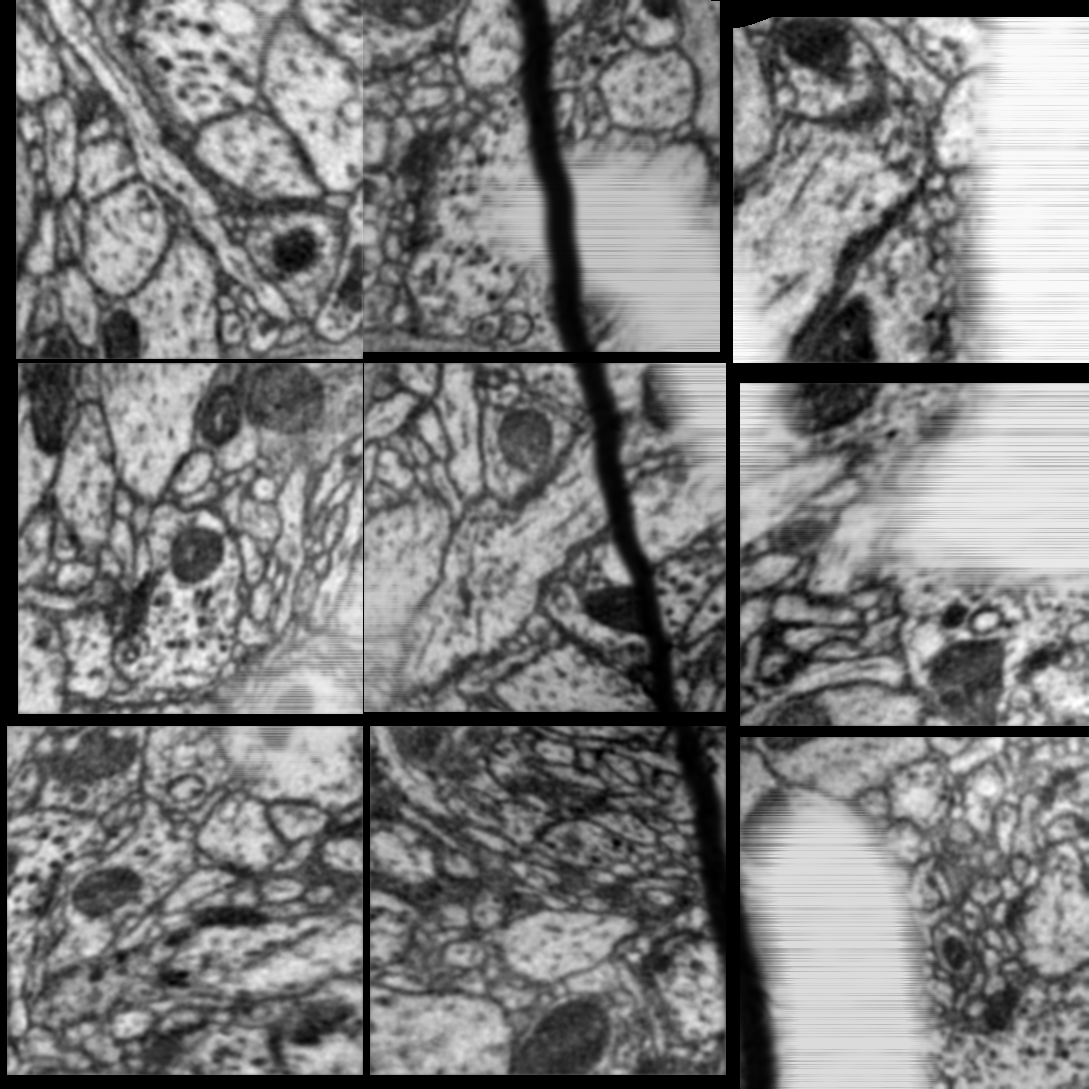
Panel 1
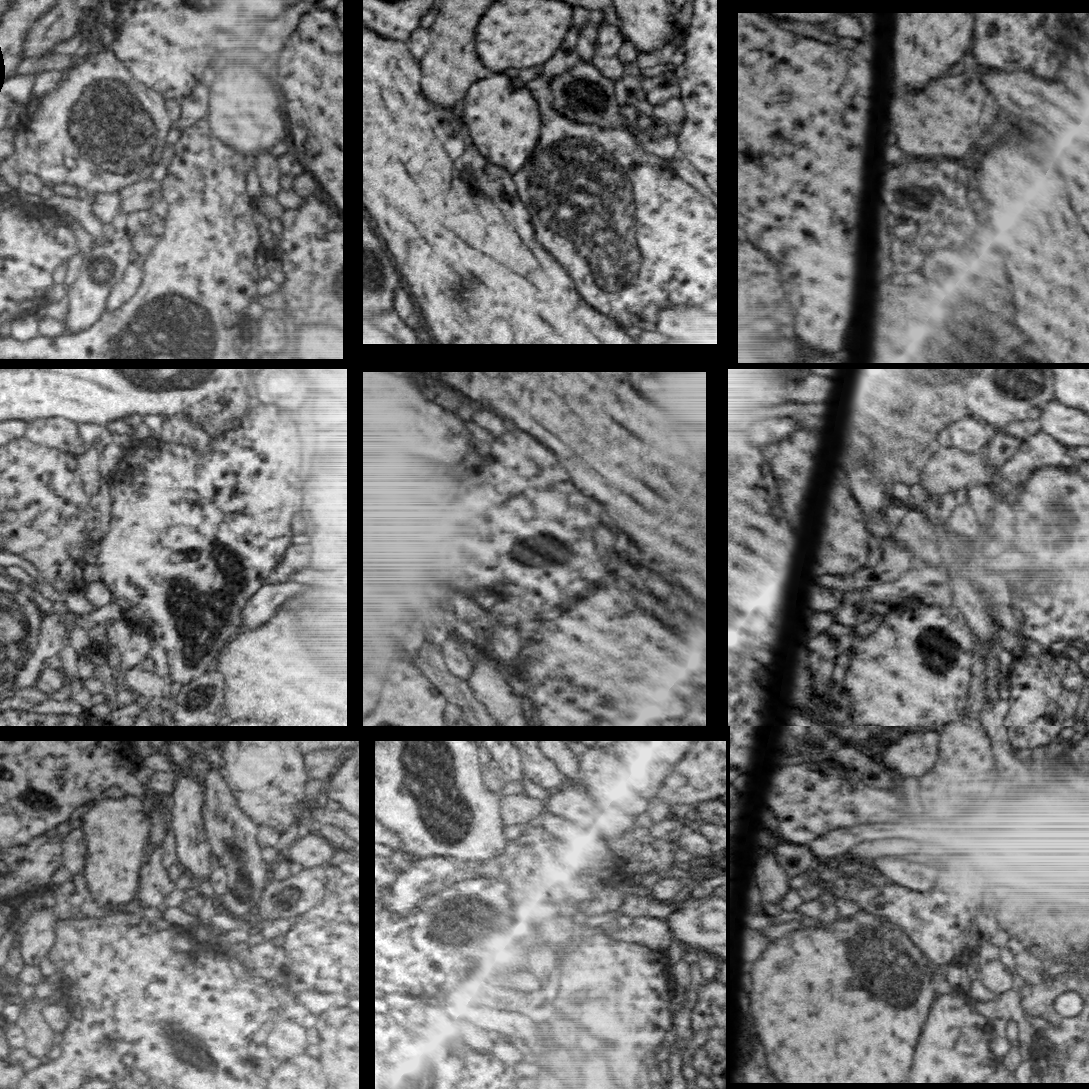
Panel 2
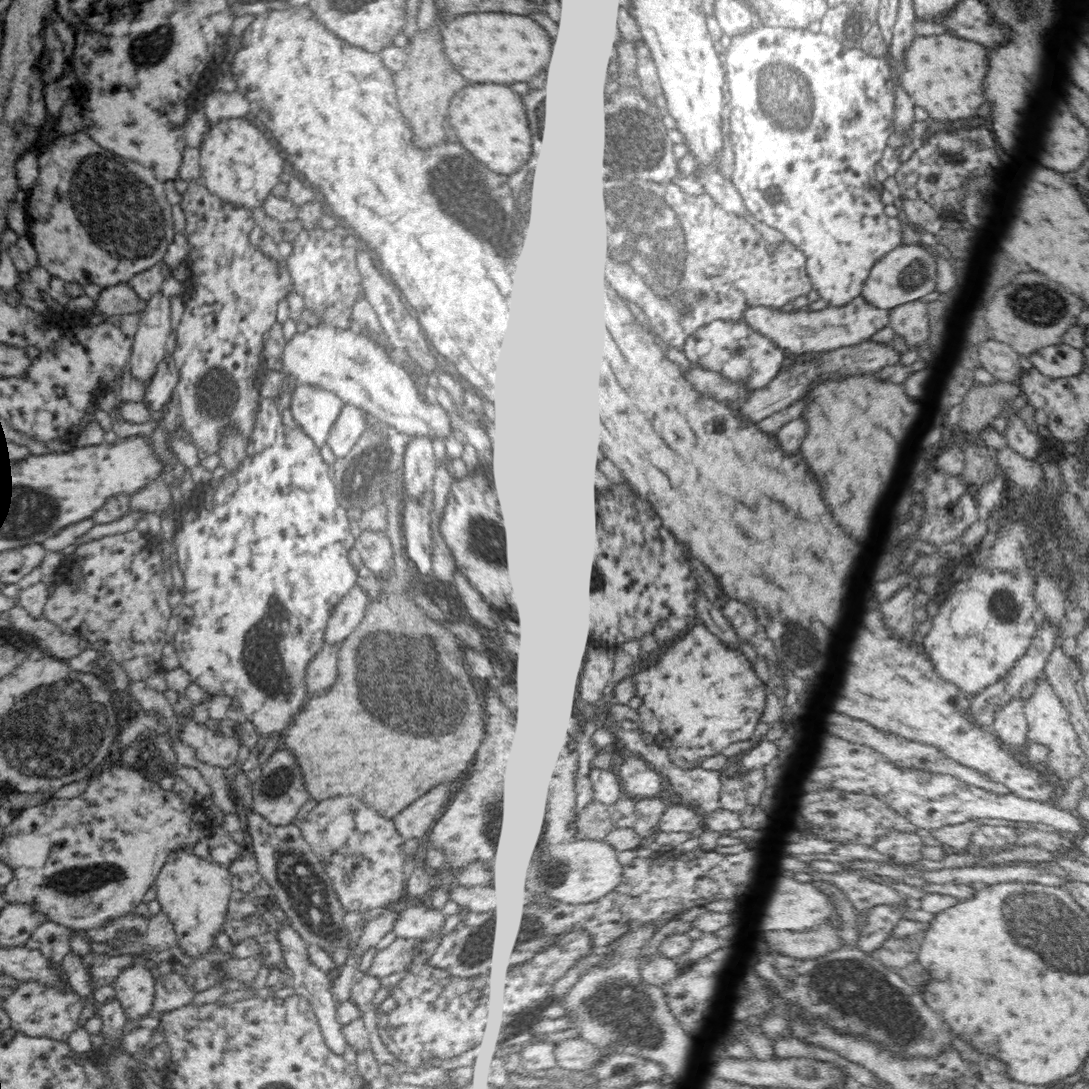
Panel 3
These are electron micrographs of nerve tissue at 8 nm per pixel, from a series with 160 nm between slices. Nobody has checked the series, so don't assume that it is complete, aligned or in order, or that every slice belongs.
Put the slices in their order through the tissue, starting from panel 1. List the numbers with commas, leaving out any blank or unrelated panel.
1, 2, 3

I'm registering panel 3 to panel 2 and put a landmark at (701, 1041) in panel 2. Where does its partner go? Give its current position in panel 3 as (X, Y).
(778, 1011)

